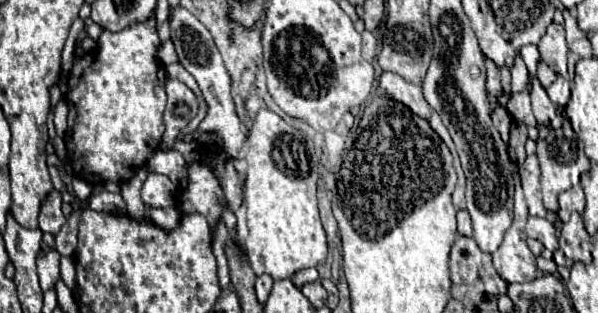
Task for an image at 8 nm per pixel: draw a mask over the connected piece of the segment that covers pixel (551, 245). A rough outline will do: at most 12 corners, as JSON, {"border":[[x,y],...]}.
{"border":[[530,216],[526,234],[548,250],[559,248],[556,228],[546,218]]}

